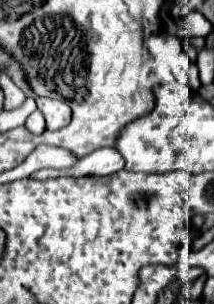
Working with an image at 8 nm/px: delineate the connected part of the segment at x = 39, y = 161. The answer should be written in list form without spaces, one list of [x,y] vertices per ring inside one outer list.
[[[39,145],[25,161],[23,161],[23,177],[29,177],[31,173],[43,169],[43,167],[53,167],[53,169],[65,169],[75,163],[77,157],[71,157],[69,151],[63,151],[61,147],[49,147],[49,145]]]

